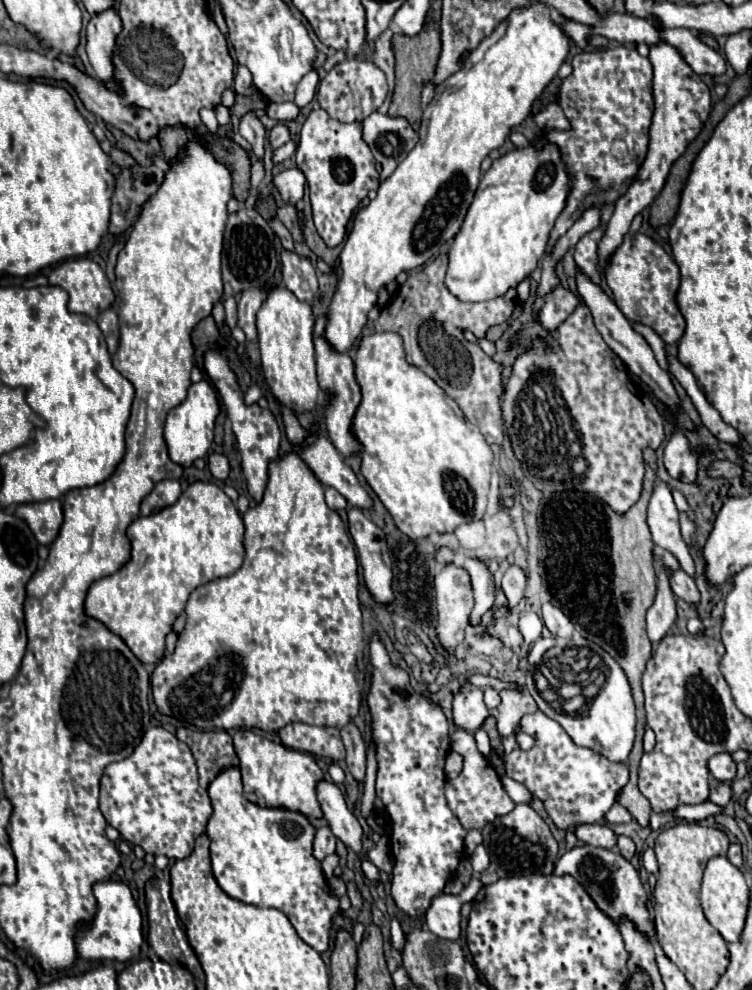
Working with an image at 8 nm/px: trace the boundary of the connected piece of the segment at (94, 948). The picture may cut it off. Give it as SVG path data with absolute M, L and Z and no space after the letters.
M98 882L94 884L94 896L98 912L92 922L80 926L76 936L78 956L90 962L128 962L140 954L142 944L142 914L132 898L132 892L122 882Z

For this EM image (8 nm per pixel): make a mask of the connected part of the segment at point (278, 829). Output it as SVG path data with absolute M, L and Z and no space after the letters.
M226 768L208 786L214 814L206 834L210 838L212 874L234 900L260 908L278 908L288 916L298 936L324 952L330 942L330 920L338 912L338 898L326 886L320 862L312 856L314 826L300 812L262 808L242 796L238 768Z

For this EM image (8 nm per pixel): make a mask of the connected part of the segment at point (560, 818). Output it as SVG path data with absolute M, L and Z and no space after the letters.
M542 712L524 714L520 720L522 732L534 736L536 744L530 750L512 750L504 757L506 776L524 784L530 794L542 800L550 820L558 830L574 832L580 824L596 824L614 804L620 788L628 782L628 768L612 764L590 748L576 746L564 728Z

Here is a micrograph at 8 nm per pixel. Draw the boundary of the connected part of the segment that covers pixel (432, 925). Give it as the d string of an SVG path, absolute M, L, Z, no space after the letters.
M472 878L468 885L464 887L460 894L438 894L432 898L428 910L424 912L424 924L430 932L434 932L436 936L444 938L444 940L458 940L460 936L460 908L462 904L471 902L476 897L476 894L483 887L479 878Z

